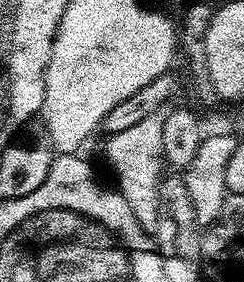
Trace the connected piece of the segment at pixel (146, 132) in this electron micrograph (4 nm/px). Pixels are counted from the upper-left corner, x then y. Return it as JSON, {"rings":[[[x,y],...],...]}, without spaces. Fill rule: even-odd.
{"rings":[[[158,115],[144,119],[137,127],[109,137],[105,142],[105,157],[117,176],[116,188],[125,196],[139,227],[150,235],[156,234],[160,219],[160,187],[163,180],[162,167],[166,164],[163,151],[163,125],[165,117]]]}

